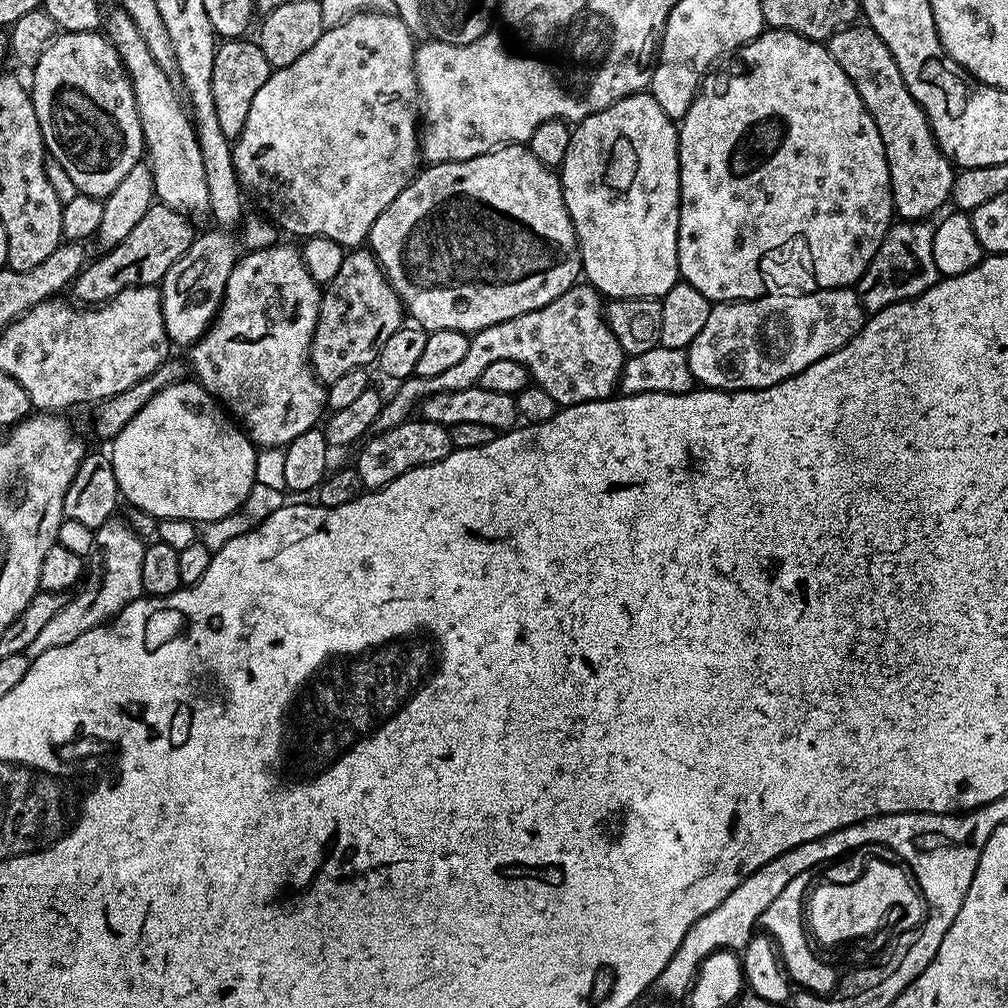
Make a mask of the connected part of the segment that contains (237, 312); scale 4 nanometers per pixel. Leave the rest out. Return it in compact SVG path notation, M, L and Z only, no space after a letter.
M277 242L271 248L254 248L245 251L245 253L245 256L243 253L237 259L236 265L230 270L230 278L226 282L224 302L220 305L220 311L216 313L212 325L208 327L204 337L197 340L194 345L197 352L192 356L192 364L190 360L190 372L199 384L235 417L240 427L248 433L249 438L251 438L257 449L284 448L290 442L294 442L294 438L298 438L298 434L306 434L306 430L317 427L326 412L326 388L322 381L317 378L316 373L312 371L312 361L310 359L312 331L316 329L316 319L320 313L322 292L316 283L316 279L308 273L308 267L304 265L302 252L299 247L291 248L288 244Z

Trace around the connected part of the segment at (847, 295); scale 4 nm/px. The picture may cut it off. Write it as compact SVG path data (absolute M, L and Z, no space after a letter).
M821 288L801 296L769 296L762 294L757 300L720 302L710 310L706 326L698 330L698 338L688 345L688 361L692 379L704 388L721 392L747 392L753 388L769 388L791 376L797 376L806 366L836 352L860 333L866 313L859 295L852 288Z

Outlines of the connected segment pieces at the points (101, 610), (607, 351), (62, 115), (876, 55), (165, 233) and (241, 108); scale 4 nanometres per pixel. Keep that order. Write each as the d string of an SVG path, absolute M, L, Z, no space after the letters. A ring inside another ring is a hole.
M132 508L129 513L129 525L124 520L113 518L95 529L96 537L90 563L86 568L86 579L79 585L75 593L77 596L73 600L65 599L62 610L58 610L58 614L54 614L54 618L50 618L50 622L38 630L34 642L30 642L27 650L29 657L41 656L46 654L46 650L54 650L54 646L67 646L69 642L74 642L74 638L82 638L86 630L94 630L109 623L118 613L126 610L130 602L145 595L142 586L142 558L146 544L140 541L140 536L154 535L158 521L155 516L146 514L140 508Z
M577 282L573 288L566 290L566 294L554 298L554 302L538 310L530 310L530 314L486 326L486 330L475 333L469 339L462 362L458 362L451 370L433 376L409 376L397 387L400 389L392 397L389 395L385 399L376 419L375 431L385 432L404 423L417 411L420 401L436 392L477 387L482 370L501 358L522 362L535 387L546 390L554 402L567 406L609 399L617 391L626 354L604 321L600 293L587 282Z
M103 31L60 32L46 50L46 54L42 54L42 58L38 58L35 68L31 69L30 76L32 76L32 84L30 80L32 105L34 106L34 114L38 114L38 126L42 130L42 138L44 139L47 155L62 170L66 170L66 174L70 176L70 179L74 182L74 186L77 187L79 195L99 196L101 198L110 195L114 190L114 186L118 186L118 182L122 182L122 178L126 178L126 174L130 174L130 170L134 170L134 166L141 163L142 157L146 152L144 147L144 131L142 130L142 122L138 114L136 95L132 89L132 80L128 77L128 72L124 69L124 63L120 60L118 50L109 42L107 35Z
M867 26L838 30L826 41L826 47L834 62L846 70L846 78L854 82L854 90L858 90L866 110L874 118L874 126L878 126L878 134L882 134L895 215L901 221L927 221L932 218L928 216L949 203L956 172L952 161L947 160L936 145L926 114L910 94L906 82L902 82L894 54L886 50L886 42L878 38L875 30Z
M159 202L153 203L146 215L140 219L138 226L118 242L118 246L107 249L96 261L85 263L76 275L74 289L75 299L84 306L99 306L114 299L122 290L142 284L159 285L165 274L186 254L192 244L194 231L187 215L175 212L170 206ZM80 299L80 300L79 300Z
M225 39L217 43L214 54L214 74L210 78L210 86L214 90L214 114L218 114L218 126L222 126L222 134L226 134L229 142L239 140L250 115L254 94L266 86L266 78L270 78L274 71L270 62L266 62L266 54L262 54L259 43L248 39Z

